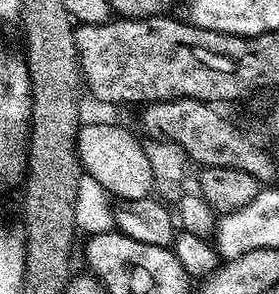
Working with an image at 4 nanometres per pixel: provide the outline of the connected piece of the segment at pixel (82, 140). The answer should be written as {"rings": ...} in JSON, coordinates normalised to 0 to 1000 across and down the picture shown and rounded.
{"rings":[[[308,415],[272,442],[272,541],[294,578],[412,677],[491,680],[548,650],[541,561],[527,514],[427,422]]]}

